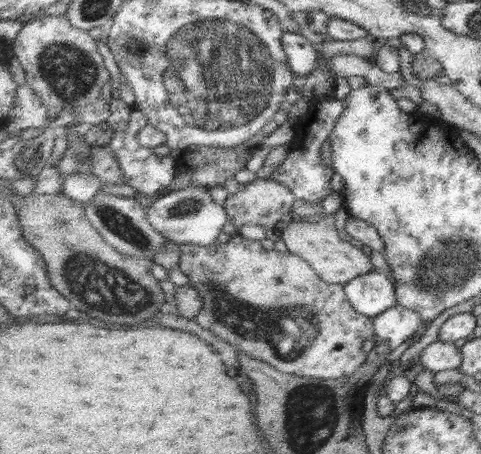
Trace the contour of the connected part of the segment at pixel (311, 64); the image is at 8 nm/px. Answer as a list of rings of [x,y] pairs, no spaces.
[[[285,31],[283,47],[286,48],[291,69],[296,75],[309,76],[315,72],[319,52],[317,46],[309,41],[309,38],[295,32]]]

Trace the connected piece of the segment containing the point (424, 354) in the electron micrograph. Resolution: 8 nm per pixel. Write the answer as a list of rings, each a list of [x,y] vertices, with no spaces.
[[[435,341],[420,353],[420,368],[431,372],[458,369],[463,362],[462,350],[452,342]]]

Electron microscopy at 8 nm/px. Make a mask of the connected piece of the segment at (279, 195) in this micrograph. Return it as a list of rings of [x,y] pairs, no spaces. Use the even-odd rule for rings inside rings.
[[[255,179],[246,185],[239,186],[236,193],[229,194],[224,202],[230,216],[230,223],[236,228],[246,224],[260,224],[261,226],[275,226],[277,222],[288,219],[293,210],[296,196],[294,192],[283,183],[269,179]]]

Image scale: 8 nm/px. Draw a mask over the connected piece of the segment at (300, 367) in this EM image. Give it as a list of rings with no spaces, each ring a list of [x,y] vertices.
[[[239,234],[223,244],[180,245],[180,249],[179,269],[189,278],[190,285],[199,291],[204,302],[202,311],[194,320],[238,350],[268,362],[277,370],[309,378],[348,377],[367,360],[367,348],[377,337],[374,318],[355,310],[344,286],[323,280],[306,259],[289,250],[265,250],[260,241],[245,239]]]

